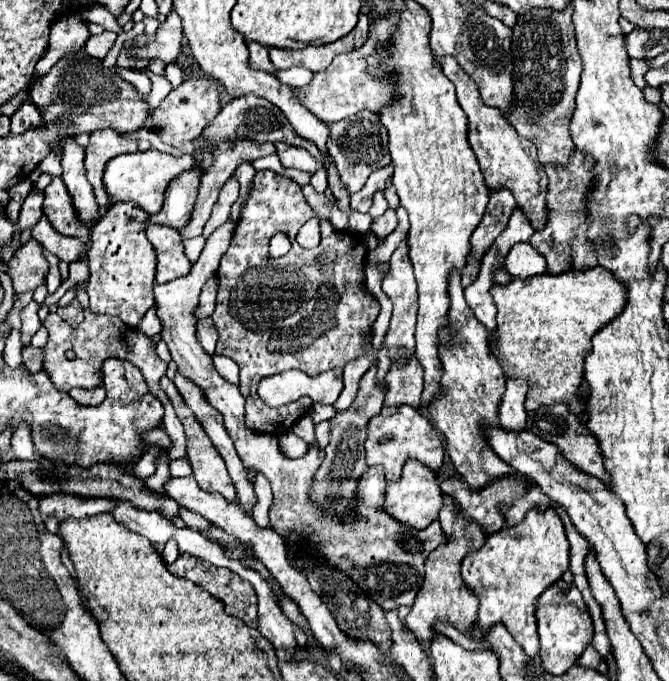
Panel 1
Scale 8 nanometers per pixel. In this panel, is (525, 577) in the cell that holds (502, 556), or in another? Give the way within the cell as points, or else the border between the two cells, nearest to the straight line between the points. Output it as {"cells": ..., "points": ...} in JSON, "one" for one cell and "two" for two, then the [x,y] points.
{"cells":"one","points":[[510,567]]}

